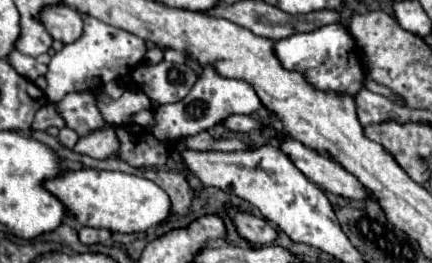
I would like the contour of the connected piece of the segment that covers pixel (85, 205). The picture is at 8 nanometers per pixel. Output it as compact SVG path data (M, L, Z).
M99 169L67 171L63 177L47 181L45 187L59 197L69 209L69 215L85 227L109 229L115 233L145 233L147 229L165 223L173 215L171 199L159 185L129 173Z

